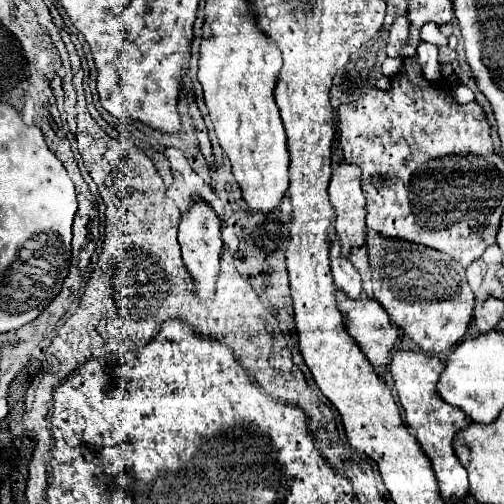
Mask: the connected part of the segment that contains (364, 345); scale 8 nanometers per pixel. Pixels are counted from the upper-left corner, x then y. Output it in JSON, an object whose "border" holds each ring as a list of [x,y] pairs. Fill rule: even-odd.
{"border":[[[336,291],[336,301],[338,301],[338,309],[346,321],[348,333],[356,339],[356,343],[364,351],[366,359],[376,367],[376,371],[384,373],[386,365],[388,365],[390,351],[396,347],[396,341],[398,341],[398,331],[394,327],[394,323],[388,321],[388,313],[374,299],[364,299],[364,297],[344,299],[344,295],[340,295],[340,291]]]}

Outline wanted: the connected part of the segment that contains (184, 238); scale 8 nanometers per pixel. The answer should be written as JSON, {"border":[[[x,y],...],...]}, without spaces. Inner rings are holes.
{"border":[[[204,201],[192,203],[186,211],[180,213],[180,219],[178,219],[178,243],[182,247],[182,259],[198,287],[196,289],[198,299],[210,299],[216,285],[216,275],[220,269],[220,253],[222,253],[220,227],[222,227],[220,215],[214,211],[210,203],[204,203]]]}

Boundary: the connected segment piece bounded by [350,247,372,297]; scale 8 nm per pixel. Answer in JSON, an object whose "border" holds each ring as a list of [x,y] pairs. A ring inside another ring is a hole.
{"border":[[[356,247],[356,251],[352,251],[352,255],[350,255],[350,261],[358,269],[358,273],[362,275],[366,297],[372,297],[372,271],[370,271],[366,247]]]}

